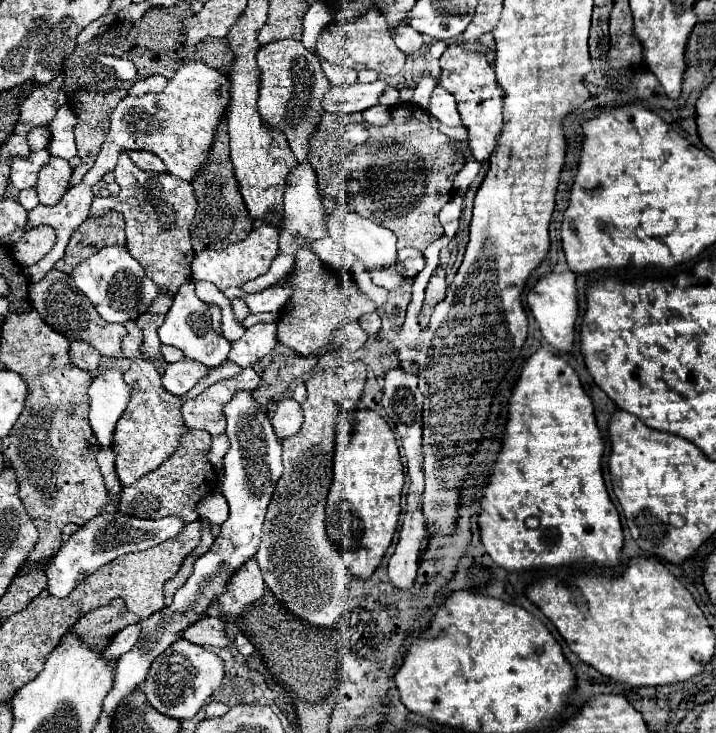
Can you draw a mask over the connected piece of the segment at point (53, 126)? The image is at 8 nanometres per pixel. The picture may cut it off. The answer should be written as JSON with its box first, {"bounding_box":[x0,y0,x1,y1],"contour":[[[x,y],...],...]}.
{"bounding_box":[47,105,77,159],"contour":[[[67,105],[57,109],[55,119],[47,125],[47,129],[51,131],[51,143],[47,145],[47,151],[51,155],[61,159],[71,159],[77,155],[75,133],[73,133],[75,123],[77,119]]]}

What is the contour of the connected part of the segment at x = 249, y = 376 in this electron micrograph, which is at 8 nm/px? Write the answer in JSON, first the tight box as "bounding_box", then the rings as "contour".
{"bounding_box":[183,367,259,471],"contour":[[[247,367],[243,369],[239,375],[231,377],[231,379],[225,379],[225,381],[219,381],[215,385],[211,385],[207,391],[203,391],[201,395],[197,395],[195,399],[189,399],[183,403],[183,421],[189,429],[205,429],[209,435],[211,435],[211,449],[209,449],[209,461],[213,463],[215,471],[221,471],[223,467],[223,457],[229,449],[229,441],[225,437],[225,417],[223,417],[223,405],[237,393],[237,389],[255,389],[259,385],[259,375]]]}

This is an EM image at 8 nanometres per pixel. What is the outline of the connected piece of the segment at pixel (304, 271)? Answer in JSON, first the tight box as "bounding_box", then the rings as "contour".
{"bounding_box":[277,243,377,355],"contour":[[[309,243],[301,247],[295,253],[295,275],[293,275],[293,295],[287,303],[287,307],[281,313],[281,319],[277,323],[279,327],[279,343],[295,351],[297,355],[311,355],[321,347],[327,347],[331,343],[333,329],[339,329],[345,325],[345,337],[349,343],[349,353],[361,349],[367,341],[367,333],[359,325],[359,317],[363,313],[375,311],[377,305],[359,291],[359,287],[343,273],[323,265],[317,255],[311,251]]]}

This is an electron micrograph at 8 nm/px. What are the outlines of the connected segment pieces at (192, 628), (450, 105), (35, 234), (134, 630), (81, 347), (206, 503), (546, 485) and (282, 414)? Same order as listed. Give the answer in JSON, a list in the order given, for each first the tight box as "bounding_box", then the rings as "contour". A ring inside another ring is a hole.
[{"bounding_box":[181,617,229,647],"contour":[[[203,617],[189,625],[181,637],[203,647],[227,647],[229,643],[221,617]]]},{"bounding_box":[429,87,461,125],"contour":[[[435,87],[429,101],[429,113],[445,125],[461,125],[461,117],[453,95],[443,87]]]},{"bounding_box":[13,227,55,265],"contour":[[[35,227],[31,231],[27,231],[17,243],[15,243],[15,251],[13,257],[23,265],[35,265],[37,261],[41,261],[55,245],[55,229],[53,227]]]},{"bounding_box":[105,623,141,659],"contour":[[[141,623],[129,625],[127,629],[119,631],[119,633],[115,635],[115,639],[113,639],[113,643],[111,643],[111,647],[107,649],[105,655],[109,655],[109,659],[111,659],[111,657],[121,657],[123,653],[131,651],[133,645],[135,645],[137,639],[139,639],[139,633],[141,633]]]},{"bounding_box":[71,341,99,371],"contour":[[[71,341],[71,361],[85,369],[85,371],[95,371],[99,367],[99,351],[95,351],[89,343],[83,341]]]},{"bounding_box":[197,493,229,523],"contour":[[[213,493],[197,503],[197,515],[199,519],[207,519],[209,523],[225,523],[229,517],[229,505],[221,493]]]},{"bounding_box":[477,349,623,571],"contour":[[[537,349],[525,361],[519,381],[511,391],[503,445],[491,465],[483,497],[479,499],[483,509],[483,513],[477,513],[481,543],[499,567],[507,571],[521,571],[573,563],[619,565],[623,529],[601,473],[603,447],[605,443],[595,423],[593,403],[583,391],[573,367],[563,361],[563,357],[553,355],[547,349]],[[527,517],[537,517],[539,527],[529,529],[525,525]]]},{"bounding_box":[269,397,303,439],"contour":[[[287,397],[275,403],[273,411],[269,413],[269,419],[271,419],[275,435],[279,439],[285,439],[299,433],[301,423],[303,423],[303,411],[301,411],[301,405],[293,397]]]}]

